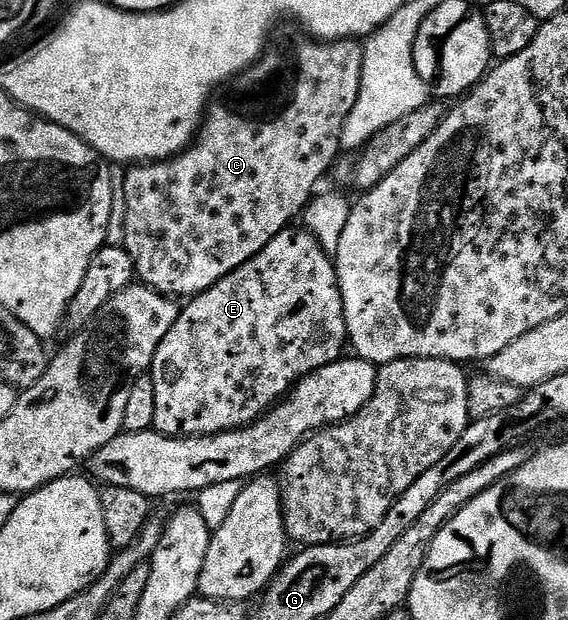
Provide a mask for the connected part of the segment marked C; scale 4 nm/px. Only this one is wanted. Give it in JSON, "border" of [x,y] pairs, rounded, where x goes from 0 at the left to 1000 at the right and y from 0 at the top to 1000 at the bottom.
{"border":[[[602,65],[599,68],[542,66],[519,69],[511,77],[509,87],[479,87],[479,84],[461,87],[438,111],[408,127],[407,137],[394,147],[394,152],[398,150],[396,158],[386,160],[387,156],[384,156],[366,173],[343,227],[331,239],[320,242],[317,248],[282,261],[234,265],[222,273],[227,276],[217,282],[220,297],[218,398],[231,413],[239,447],[254,460],[312,484],[331,484],[356,474],[359,468],[368,468],[380,455],[400,447],[408,435],[419,435],[430,423],[449,415],[489,374],[504,369],[514,360],[509,356],[521,345],[525,350],[544,331],[560,305],[560,302],[556,303],[558,292],[579,273],[579,279],[588,273],[590,263],[595,260],[595,256],[592,258],[593,248],[602,247],[600,215],[604,213],[604,200],[611,194],[611,187],[618,187],[618,174],[625,174],[625,161],[632,161],[643,84],[637,69],[629,65]]]}

